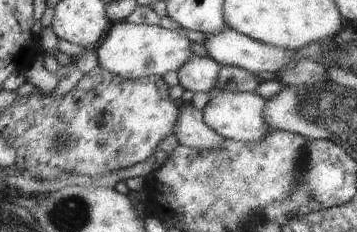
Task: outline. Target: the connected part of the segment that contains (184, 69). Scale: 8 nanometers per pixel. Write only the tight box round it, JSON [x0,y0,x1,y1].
[177,55,222,93]

